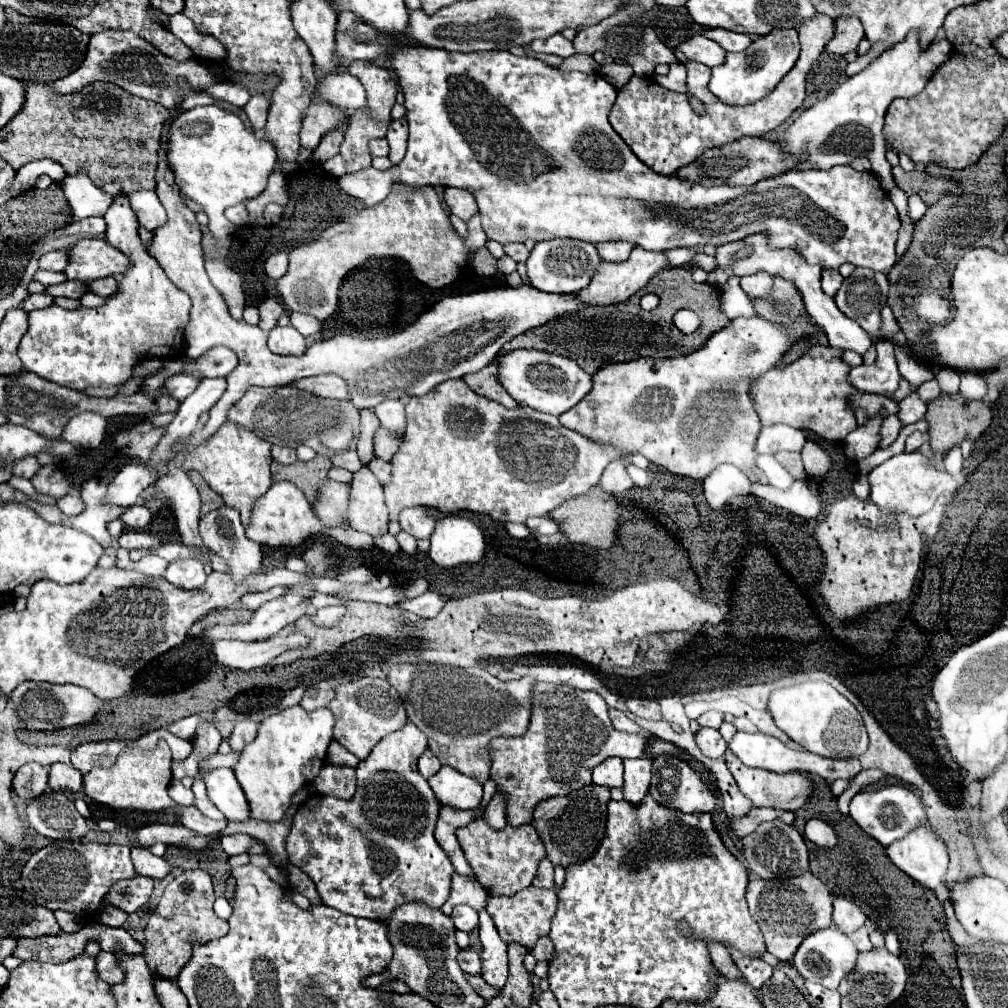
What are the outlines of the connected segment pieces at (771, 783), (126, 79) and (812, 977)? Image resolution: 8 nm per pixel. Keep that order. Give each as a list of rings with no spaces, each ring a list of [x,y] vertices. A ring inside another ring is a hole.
[[[730,750],[726,752],[724,758],[726,758],[726,764],[728,764],[734,780],[738,782],[740,790],[744,792],[744,796],[750,798],[750,802],[754,806],[772,806],[776,810],[792,810],[792,812],[796,812],[798,808],[802,808],[808,802],[808,798],[814,792],[812,780],[802,772],[776,774],[776,772],[766,772],[762,768],[750,768],[750,766],[744,766],[738,758],[734,758]]]
[[[108,30],[108,32],[94,34],[90,38],[88,54],[78,70],[74,70],[70,76],[64,76],[46,86],[50,88],[50,92],[62,96],[62,94],[80,92],[84,86],[102,80],[102,82],[112,82],[134,96],[158,102],[170,110],[174,110],[178,106],[178,100],[182,100],[182,90],[178,90],[178,84],[176,84],[176,78],[180,78],[180,76],[188,78],[190,84],[194,86],[194,90],[206,88],[214,82],[214,76],[210,74],[210,70],[206,66],[198,64],[196,60],[186,60],[186,62],[170,60],[168,56],[162,56],[156,48],[152,48],[152,44],[146,44],[146,40],[142,40],[134,32]]]
[[[824,928],[824,930],[818,930],[818,932],[806,936],[806,940],[798,946],[798,950],[792,958],[792,964],[802,974],[802,978],[806,978],[810,982],[818,982],[826,988],[838,988],[840,980],[846,978],[846,974],[854,970],[856,956],[858,956],[858,950],[848,936],[844,936],[842,932],[838,932],[834,928]]]

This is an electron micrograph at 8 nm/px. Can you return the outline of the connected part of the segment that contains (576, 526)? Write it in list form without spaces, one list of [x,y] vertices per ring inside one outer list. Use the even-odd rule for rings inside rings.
[[[594,486],[586,494],[566,500],[550,516],[554,520],[558,520],[558,524],[562,524],[562,532],[572,542],[588,544],[588,546],[594,546],[594,548],[610,548],[614,544],[614,540],[616,540],[616,528],[618,528],[618,520],[620,520],[620,510],[618,510],[618,500],[614,496],[602,492],[602,488]]]

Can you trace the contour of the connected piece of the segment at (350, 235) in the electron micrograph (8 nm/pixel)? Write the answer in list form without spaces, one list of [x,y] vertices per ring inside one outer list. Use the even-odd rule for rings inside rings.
[[[394,184],[392,192],[378,206],[356,212],[354,216],[348,218],[348,222],[354,224],[354,230],[338,234],[330,240],[312,240],[308,244],[294,248],[288,254],[290,266],[288,266],[286,276],[282,276],[278,280],[278,292],[290,312],[310,314],[310,316],[316,316],[323,323],[338,306],[338,288],[340,288],[346,272],[350,272],[358,264],[366,262],[368,258],[382,258],[382,256],[404,258],[410,264],[412,274],[428,288],[444,288],[444,286],[452,284],[454,276],[460,274],[460,268],[466,266],[464,238],[458,238],[458,234],[450,226],[448,214],[444,212],[444,208],[438,200],[438,194],[434,192],[432,186],[414,188],[414,186],[406,186],[406,184]]]

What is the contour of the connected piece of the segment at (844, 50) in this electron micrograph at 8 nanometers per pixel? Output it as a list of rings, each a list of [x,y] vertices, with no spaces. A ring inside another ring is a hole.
[[[840,16],[836,18],[834,38],[828,42],[826,50],[832,54],[848,54],[850,50],[858,48],[858,42],[864,38],[862,22],[856,16]]]

